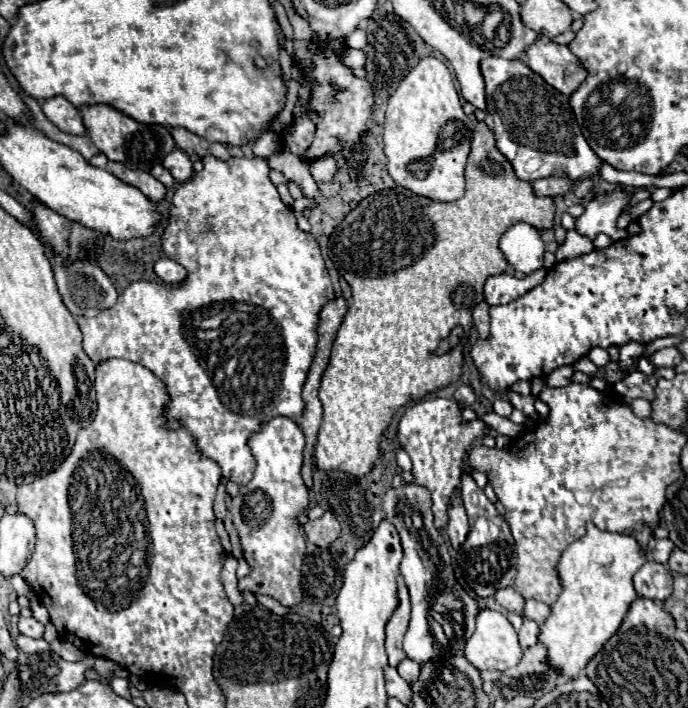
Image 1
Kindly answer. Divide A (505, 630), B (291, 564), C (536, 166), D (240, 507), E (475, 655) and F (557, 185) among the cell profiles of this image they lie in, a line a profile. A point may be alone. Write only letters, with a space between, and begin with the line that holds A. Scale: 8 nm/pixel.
A E
B D
C
F

